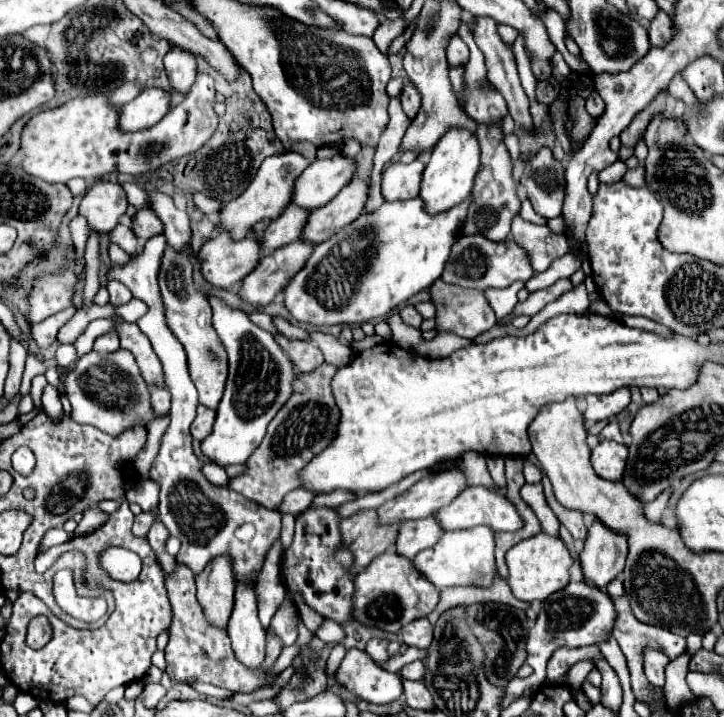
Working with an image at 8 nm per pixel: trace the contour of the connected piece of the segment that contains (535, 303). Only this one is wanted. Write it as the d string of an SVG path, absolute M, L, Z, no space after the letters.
M559 279L559 281L553 283L551 287L531 293L525 303L521 303L521 305L515 307L513 315L529 315L529 317L533 317L533 315L539 313L547 303L559 299L563 293L567 293L567 291L571 291L571 289L573 289L573 285L571 285L569 279Z

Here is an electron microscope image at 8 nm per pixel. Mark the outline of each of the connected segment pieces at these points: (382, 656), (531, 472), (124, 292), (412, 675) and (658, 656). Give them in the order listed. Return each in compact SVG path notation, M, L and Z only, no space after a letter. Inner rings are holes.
M371 639L371 641L367 643L365 651L367 651L377 663L385 663L385 661L391 659L387 647L389 647L389 641L387 641L387 639Z
M523 457L523 465L525 465L525 481L527 483L541 481L541 469L529 457Z
M119 281L107 283L107 289L109 289L109 295L111 295L111 305L115 305L115 307L131 301L131 297L133 297L131 291L123 283L119 283Z
M413 661L409 665L405 665L401 671L399 671L405 679L423 679L423 673L425 673L425 663L423 661Z
M643 649L643 669L651 685L663 687L665 665L667 665L667 657L663 653L659 653L657 649Z

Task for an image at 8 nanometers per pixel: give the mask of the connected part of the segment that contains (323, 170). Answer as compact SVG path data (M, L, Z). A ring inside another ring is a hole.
M343 153L323 161L317 159L297 177L291 203L307 211L323 207L341 191L341 187L351 181L351 175L353 161L347 159Z

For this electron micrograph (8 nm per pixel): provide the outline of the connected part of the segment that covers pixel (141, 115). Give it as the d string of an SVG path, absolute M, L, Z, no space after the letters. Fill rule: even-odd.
M147 87L133 101L119 109L119 129L123 129L123 133L149 129L167 115L167 107L169 93L163 89Z

